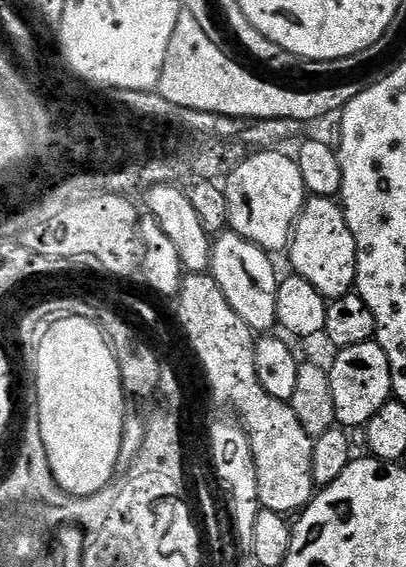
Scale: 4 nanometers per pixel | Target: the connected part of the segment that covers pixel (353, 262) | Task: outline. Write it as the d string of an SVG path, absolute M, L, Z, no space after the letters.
M308 198L295 222L289 244L290 255L291 267L295 270L292 272L307 281L324 299L334 301L342 295L352 294L357 273L357 245L343 216L343 208L334 198Z

